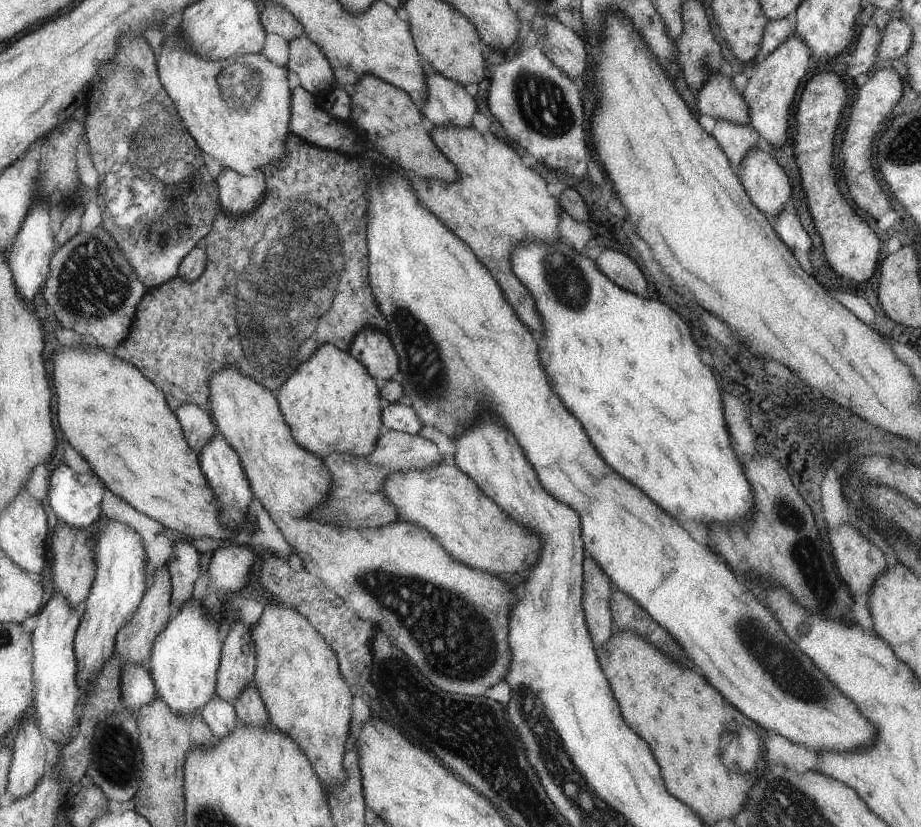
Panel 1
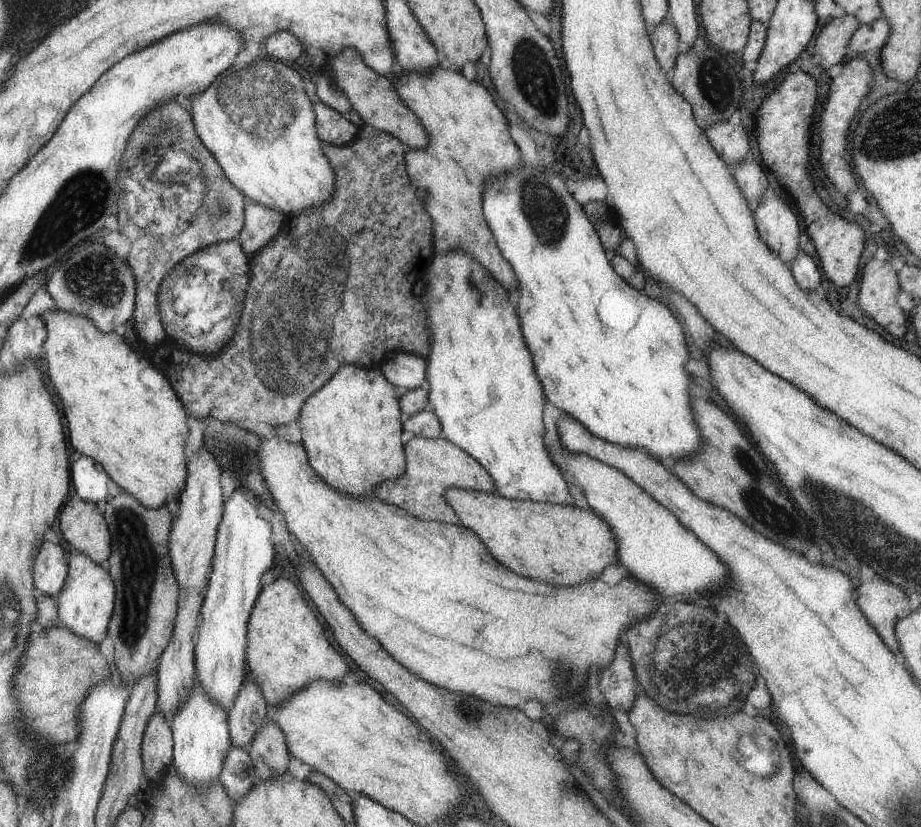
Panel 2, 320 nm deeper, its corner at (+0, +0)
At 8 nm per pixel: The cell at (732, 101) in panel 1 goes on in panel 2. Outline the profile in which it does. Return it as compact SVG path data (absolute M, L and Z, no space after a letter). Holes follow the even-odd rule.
M729 121L717 122L707 127L704 132L708 134L714 150L718 150L718 156L728 166L734 166L751 157L750 140L741 124L735 126Z

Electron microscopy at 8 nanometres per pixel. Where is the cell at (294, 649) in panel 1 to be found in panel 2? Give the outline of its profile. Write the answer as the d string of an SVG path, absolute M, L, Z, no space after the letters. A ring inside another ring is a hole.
M277 578L271 584L264 585L261 588L261 594L257 598L256 604L253 606L253 610L249 616L249 624L248 624L248 665L250 676L253 679L253 682L256 686L259 687L261 693L264 695L268 706L273 707L282 701L285 701L288 697L294 696L298 691L309 686L312 681L320 681L322 679L326 679L330 682L335 683L343 683L342 678L344 675L349 672L348 664L346 664L346 660L344 659L344 655L338 653L336 654L336 648L334 648L334 652L332 652L332 644L328 642L328 638L324 636L324 628L322 628L322 624L320 624L320 620L318 620L318 616L308 608L308 604L306 604L306 600L304 600L304 596L302 596L302 592L292 584L292 581L286 580L286 578Z

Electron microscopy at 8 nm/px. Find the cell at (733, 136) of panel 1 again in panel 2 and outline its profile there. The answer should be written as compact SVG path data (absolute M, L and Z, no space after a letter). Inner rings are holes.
M752 157L736 163L731 168L738 188L742 190L750 210L754 212L759 202L770 191L766 172L762 170L758 159Z

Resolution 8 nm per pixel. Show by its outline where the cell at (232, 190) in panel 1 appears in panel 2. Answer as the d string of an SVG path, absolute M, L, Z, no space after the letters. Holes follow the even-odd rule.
M246 200L245 226L240 242L250 257L274 240L284 224L284 218L280 211Z

